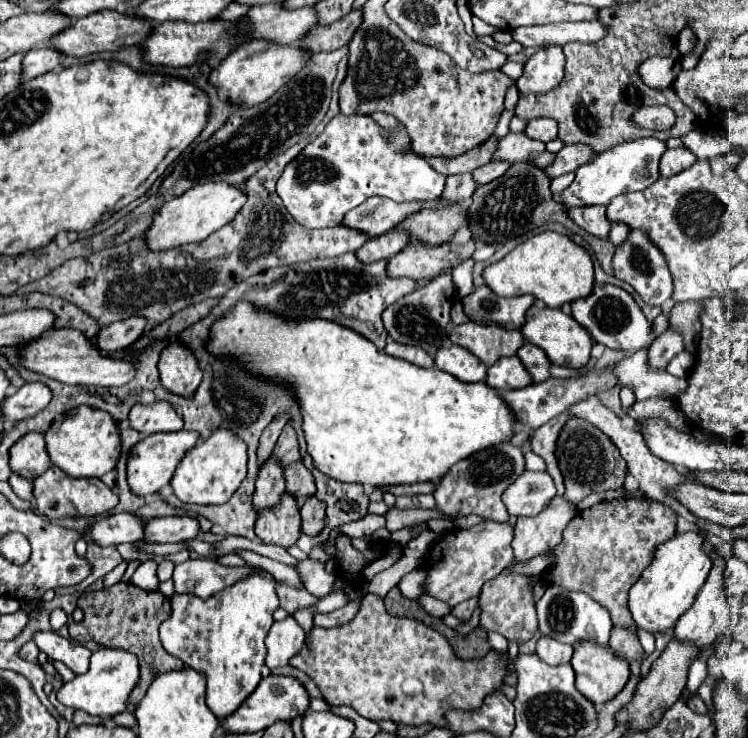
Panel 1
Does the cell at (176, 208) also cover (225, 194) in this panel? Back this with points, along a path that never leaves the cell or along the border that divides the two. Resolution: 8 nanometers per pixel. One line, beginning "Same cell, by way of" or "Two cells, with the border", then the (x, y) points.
Same cell, by way of (200, 206)

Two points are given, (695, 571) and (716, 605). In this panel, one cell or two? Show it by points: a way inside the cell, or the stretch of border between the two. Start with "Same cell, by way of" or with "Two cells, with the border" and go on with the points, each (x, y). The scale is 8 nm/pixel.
Two cells, with the border (687, 611), (693, 604), (693, 601), (695, 601), (697, 593), (706, 583), (713, 566), (710, 552), (704, 548), (704, 545)

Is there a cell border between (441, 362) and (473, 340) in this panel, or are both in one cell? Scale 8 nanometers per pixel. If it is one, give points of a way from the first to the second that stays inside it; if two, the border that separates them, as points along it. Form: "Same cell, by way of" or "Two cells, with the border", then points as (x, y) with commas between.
Two cells, with the border (449, 342), (468, 349), (485, 363), (488, 368)

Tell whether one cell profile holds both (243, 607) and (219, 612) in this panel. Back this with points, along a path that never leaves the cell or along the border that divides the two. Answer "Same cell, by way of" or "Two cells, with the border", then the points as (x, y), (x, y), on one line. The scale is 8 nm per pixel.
Same cell, by way of (231, 610)

